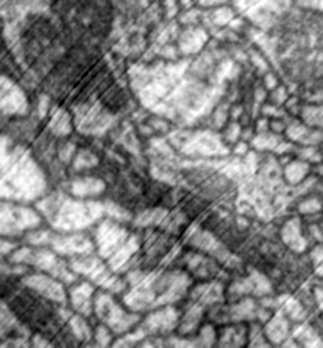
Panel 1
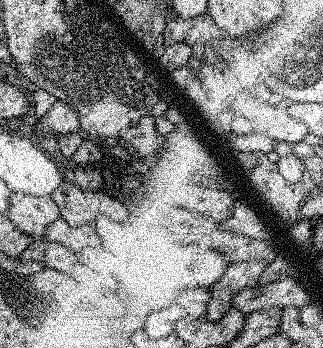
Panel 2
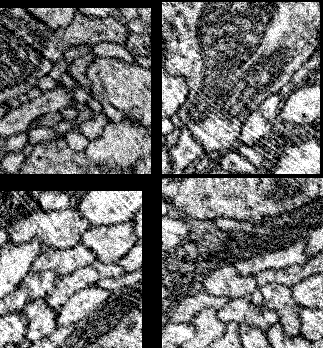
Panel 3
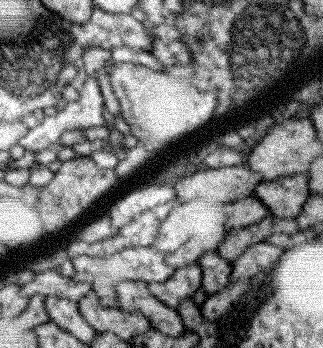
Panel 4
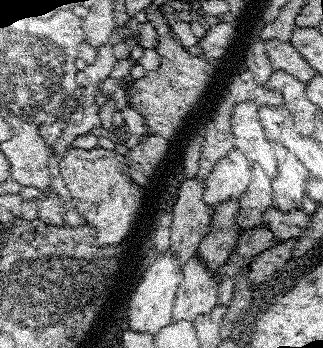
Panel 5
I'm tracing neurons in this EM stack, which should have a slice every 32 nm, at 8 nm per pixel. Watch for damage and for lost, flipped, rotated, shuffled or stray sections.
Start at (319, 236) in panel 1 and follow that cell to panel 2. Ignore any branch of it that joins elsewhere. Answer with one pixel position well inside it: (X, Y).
(320, 237)

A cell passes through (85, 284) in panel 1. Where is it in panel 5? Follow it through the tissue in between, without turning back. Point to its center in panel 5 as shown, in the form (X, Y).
(287, 225)

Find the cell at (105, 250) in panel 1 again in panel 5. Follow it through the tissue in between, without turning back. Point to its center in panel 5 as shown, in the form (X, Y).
(231, 175)

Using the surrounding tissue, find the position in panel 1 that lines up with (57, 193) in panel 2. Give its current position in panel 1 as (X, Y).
(46, 204)

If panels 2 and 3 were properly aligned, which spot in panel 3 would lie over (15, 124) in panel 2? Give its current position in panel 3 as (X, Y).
(294, 130)

